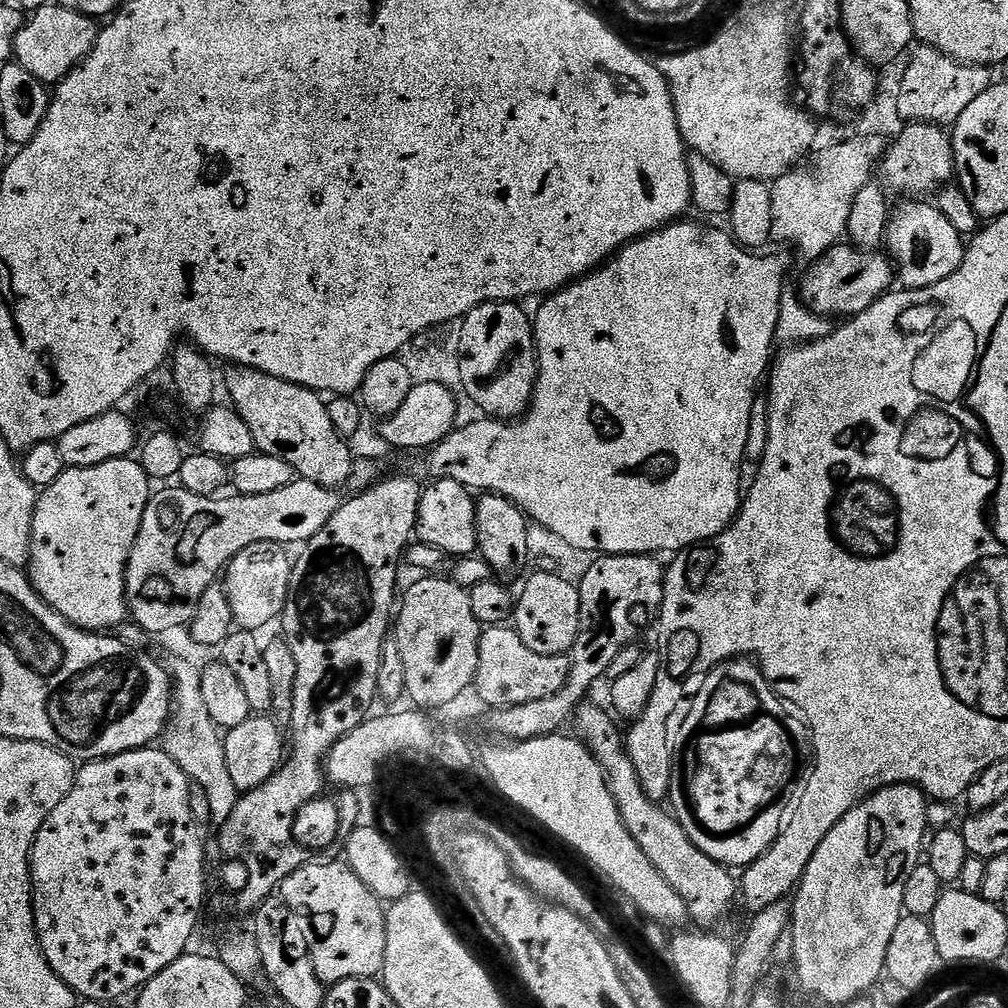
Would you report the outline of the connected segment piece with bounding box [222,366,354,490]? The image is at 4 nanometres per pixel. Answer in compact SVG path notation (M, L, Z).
M232 366L227 370L229 372L225 376L223 373L222 380L228 383L231 407L235 408L242 422L250 426L257 453L282 458L299 479L320 484L323 488L340 490L347 485L352 476L354 455L348 449L349 441L334 430L334 422L330 422L328 405L321 393L301 384L279 380L257 368Z

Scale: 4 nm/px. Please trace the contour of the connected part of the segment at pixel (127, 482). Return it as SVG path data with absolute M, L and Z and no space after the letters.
M121 458L107 460L98 466L65 467L58 482L37 495L26 572L36 593L75 628L104 634L116 630L112 628L119 629L125 623L123 620L129 619L126 594L128 554L138 538L138 530L142 526L142 518L153 491L153 485L139 459Z

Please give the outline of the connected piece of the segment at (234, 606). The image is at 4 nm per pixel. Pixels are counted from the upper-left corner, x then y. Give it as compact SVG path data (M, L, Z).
M267 540L248 546L228 564L222 583L230 600L233 623L241 631L260 632L283 615L289 594L292 558L283 545Z

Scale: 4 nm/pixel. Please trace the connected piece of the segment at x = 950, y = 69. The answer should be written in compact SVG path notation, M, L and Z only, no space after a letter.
M928 45L917 47L900 84L898 111L905 123L928 123L937 126L954 124L978 95L991 87L994 78L985 65L963 64L950 59Z

